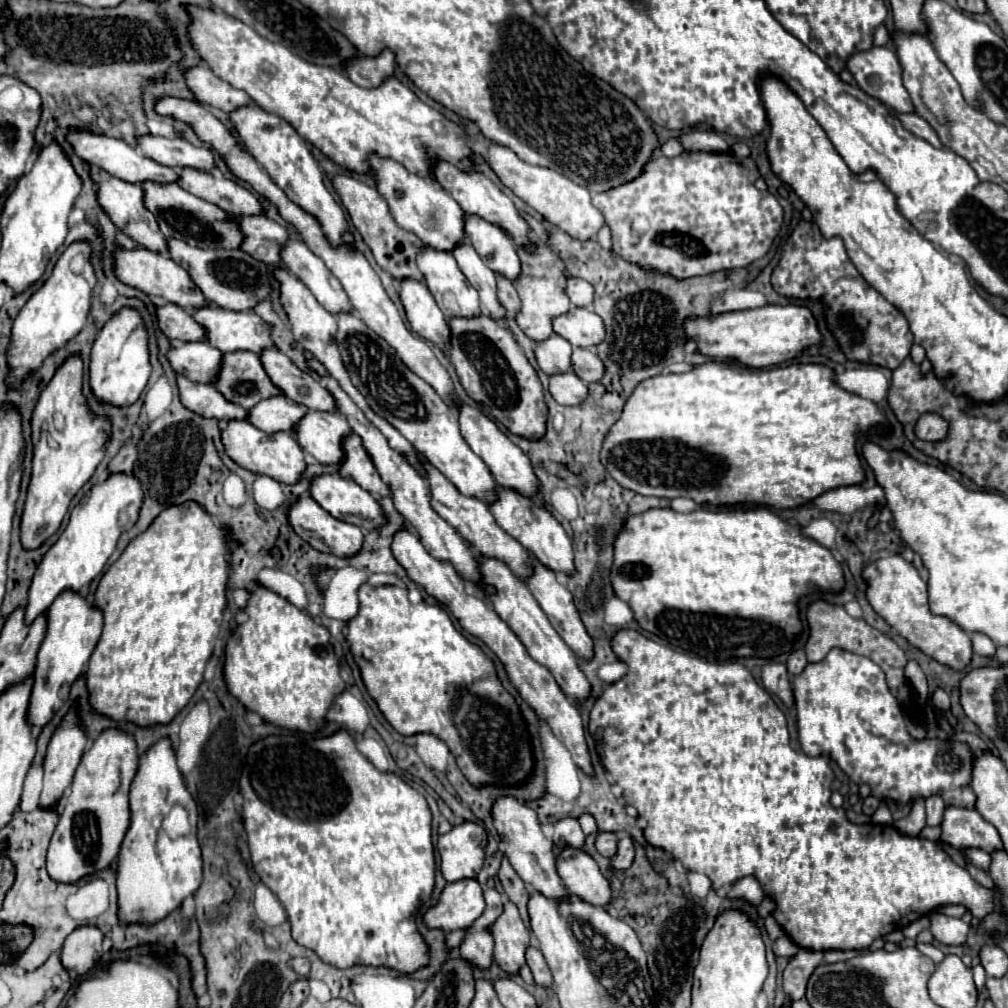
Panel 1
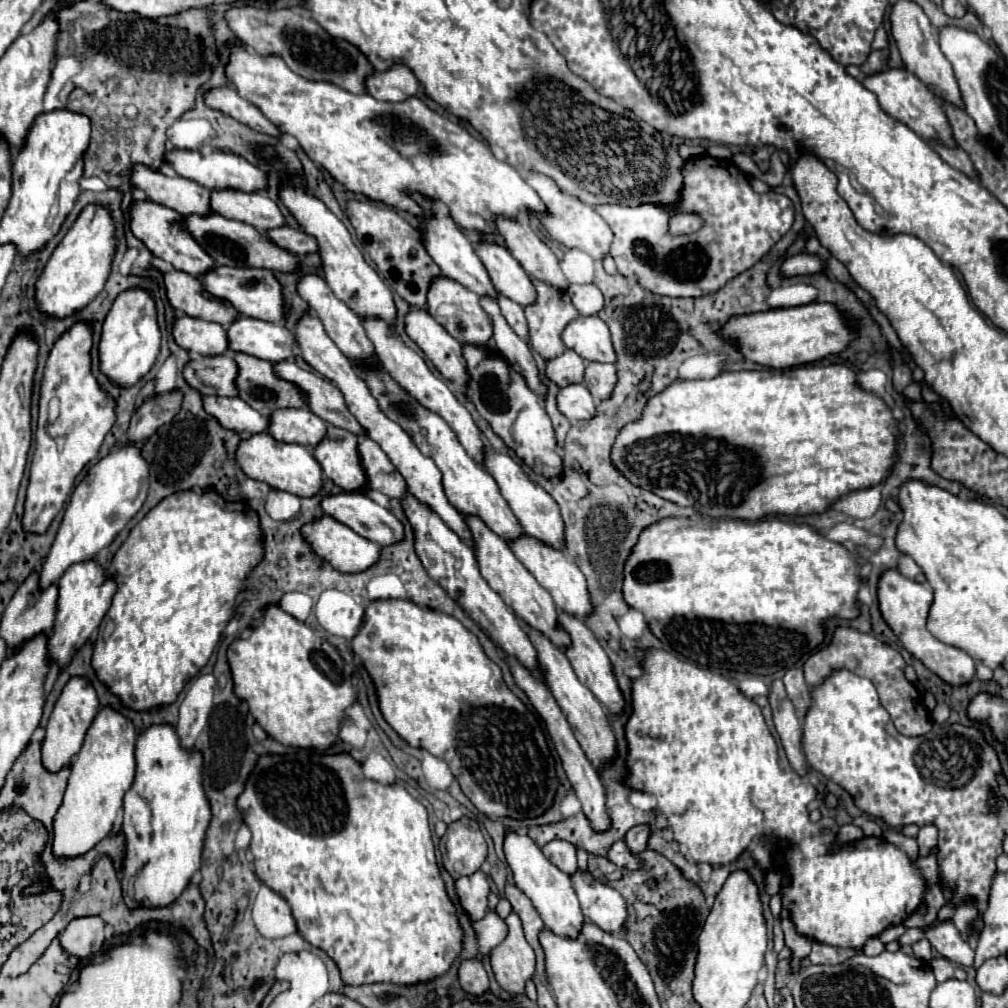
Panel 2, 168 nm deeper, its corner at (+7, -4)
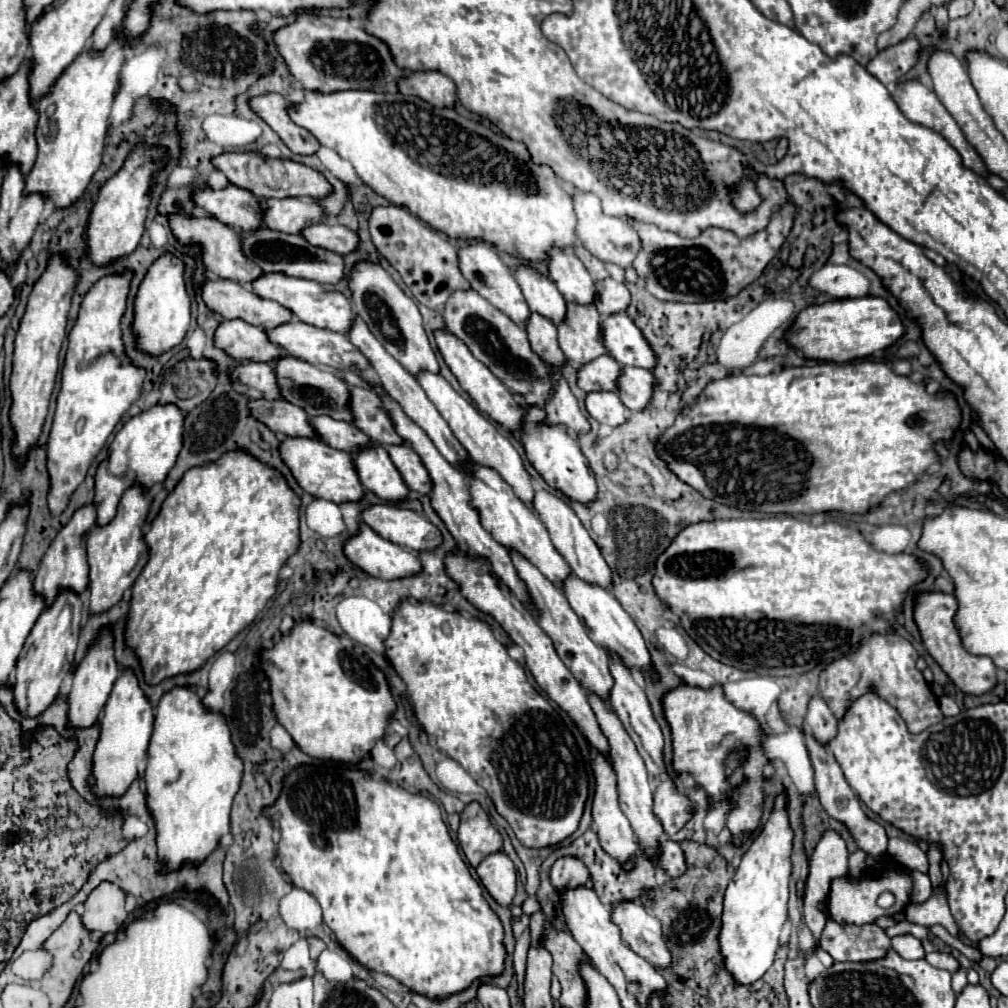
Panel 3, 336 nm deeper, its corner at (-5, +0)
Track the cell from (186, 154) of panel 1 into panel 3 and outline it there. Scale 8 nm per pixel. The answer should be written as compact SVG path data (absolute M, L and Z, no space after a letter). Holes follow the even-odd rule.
M226 152L214 158L214 166L226 174L226 178L240 188L254 192L260 198L326 198L334 192L332 184L314 168L292 162L292 160L272 160L258 152Z

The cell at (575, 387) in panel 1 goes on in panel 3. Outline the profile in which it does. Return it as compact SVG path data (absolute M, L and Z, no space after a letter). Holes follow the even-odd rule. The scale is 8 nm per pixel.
M590 392L586 396L586 410L596 422L608 424L614 428L626 422L628 418L628 408L614 392Z

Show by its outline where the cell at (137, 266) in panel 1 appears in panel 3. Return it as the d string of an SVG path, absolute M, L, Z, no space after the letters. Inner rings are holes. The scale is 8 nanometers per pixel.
M208 280L204 284L204 290L202 290L202 298L206 302L206 306L220 314L224 320L232 320L232 318L240 318L248 324L254 324L254 326L262 326L262 328L274 328L274 326L282 326L286 322L290 322L294 318L294 314L280 306L278 302L274 300L266 300L266 298L260 298L258 294L254 294L250 288L238 284L238 282L232 282L232 280Z

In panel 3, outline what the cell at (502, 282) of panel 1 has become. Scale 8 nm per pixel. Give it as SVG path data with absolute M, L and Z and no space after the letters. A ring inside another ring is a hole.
M532 314L526 324L526 332L528 332L528 340L530 340L532 350L544 362L550 362L552 366L558 366L558 368L562 368L566 364L566 356L562 354L562 350L558 346L556 326L552 322L548 322L540 314Z

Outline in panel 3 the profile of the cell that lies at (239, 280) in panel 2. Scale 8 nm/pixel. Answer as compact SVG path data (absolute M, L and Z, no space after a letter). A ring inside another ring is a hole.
M264 274L252 282L252 290L260 298L268 298L268 300L274 300L274 302L290 308L294 312L294 316L300 318L302 322L318 326L318 328L334 330L340 334L346 334L352 328L354 318L356 318L352 300L348 300L342 292L324 290L318 282L312 282L312 280L300 280L300 278L292 278L286 274Z

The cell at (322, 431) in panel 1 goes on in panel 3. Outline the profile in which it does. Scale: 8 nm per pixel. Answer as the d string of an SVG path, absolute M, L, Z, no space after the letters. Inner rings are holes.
M382 446L362 450L354 460L362 486L386 502L402 502L408 498L410 488L402 480L398 468L392 464L388 452Z

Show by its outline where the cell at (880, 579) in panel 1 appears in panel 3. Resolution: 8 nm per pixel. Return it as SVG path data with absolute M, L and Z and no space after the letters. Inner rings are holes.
M930 592L930 594L922 594L916 602L914 608L914 620L920 628L922 640L926 650L930 652L930 656L940 664L940 668L950 676L950 680L964 692L964 694L986 694L990 692L996 684L998 684L998 676L996 676L996 666L990 658L986 656L974 656L968 654L962 646L954 616L958 610L958 602L954 596L944 594L944 592Z

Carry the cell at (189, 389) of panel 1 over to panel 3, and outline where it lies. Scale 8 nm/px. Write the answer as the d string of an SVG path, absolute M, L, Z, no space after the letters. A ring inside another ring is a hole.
M250 400L248 406L252 414L274 432L318 440L316 430L310 426L310 416L300 406L286 400Z

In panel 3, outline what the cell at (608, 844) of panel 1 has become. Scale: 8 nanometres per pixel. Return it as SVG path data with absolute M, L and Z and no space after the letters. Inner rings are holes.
M666 838L662 842L662 852L658 856L658 866L666 872L666 876L670 878L678 878L686 872L686 860L684 860L684 852L680 848L678 842L672 842L670 838Z

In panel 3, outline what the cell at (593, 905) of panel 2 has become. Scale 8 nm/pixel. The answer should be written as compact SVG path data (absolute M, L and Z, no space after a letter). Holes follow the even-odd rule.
M624 902L612 908L612 922L620 928L624 942L654 968L670 966L670 950L662 942L660 922L638 902Z

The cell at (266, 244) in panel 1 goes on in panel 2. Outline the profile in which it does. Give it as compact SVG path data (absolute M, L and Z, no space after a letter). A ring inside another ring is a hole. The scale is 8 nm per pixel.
M280 226L280 228L266 230L266 236L276 246L282 246L282 250L290 250L292 254L308 254L308 252L316 252L318 250L318 246L316 246L312 236L304 234L302 230L294 230L290 226Z

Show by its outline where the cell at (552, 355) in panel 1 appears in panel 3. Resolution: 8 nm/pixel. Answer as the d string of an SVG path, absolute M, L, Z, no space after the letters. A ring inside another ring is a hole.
M600 356L578 370L578 386L586 392L618 392L622 366L612 356Z

